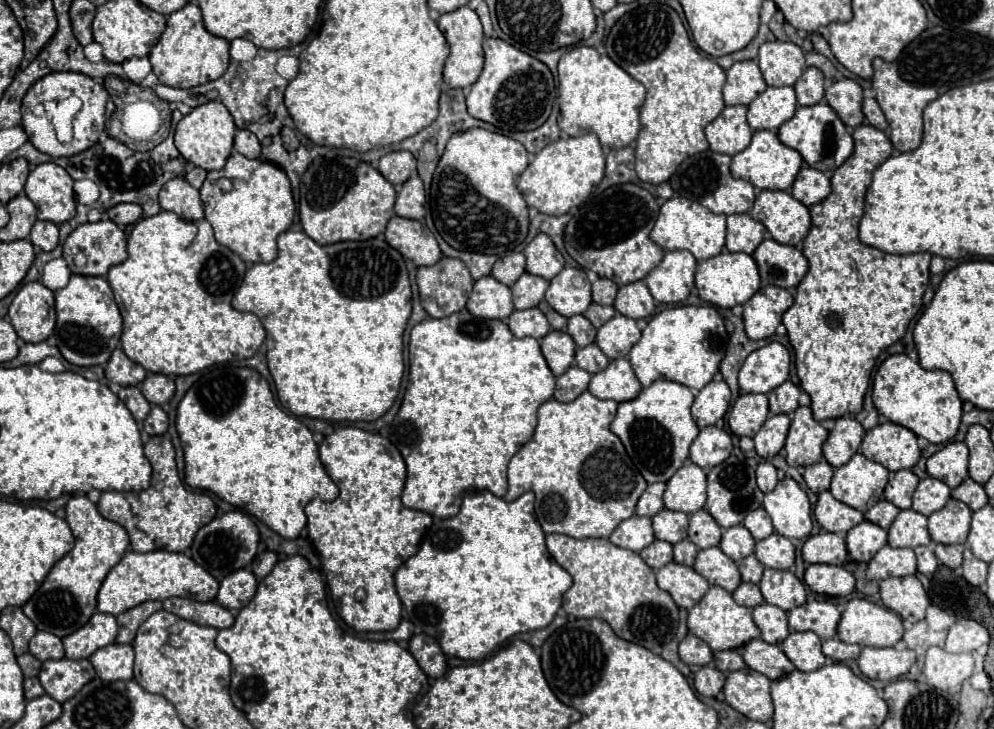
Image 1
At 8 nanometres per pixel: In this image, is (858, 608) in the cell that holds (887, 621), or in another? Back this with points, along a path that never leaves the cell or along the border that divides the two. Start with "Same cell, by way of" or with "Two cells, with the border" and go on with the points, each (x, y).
Same cell, by way of (869, 618)

